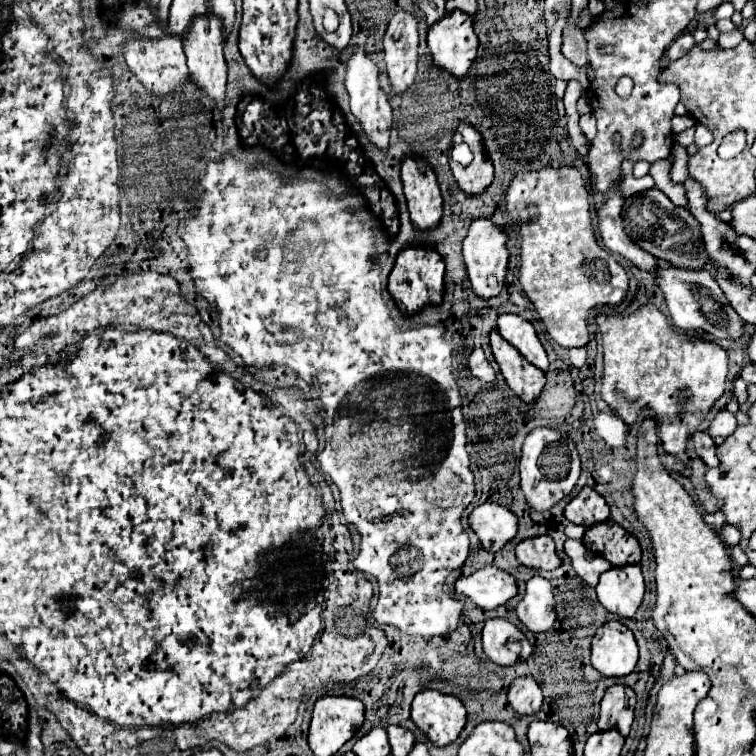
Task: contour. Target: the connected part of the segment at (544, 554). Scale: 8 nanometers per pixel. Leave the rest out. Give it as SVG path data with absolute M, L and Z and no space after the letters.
M550 536L526 538L516 546L516 558L520 564L538 570L556 570L560 566L560 558L556 556L554 542Z

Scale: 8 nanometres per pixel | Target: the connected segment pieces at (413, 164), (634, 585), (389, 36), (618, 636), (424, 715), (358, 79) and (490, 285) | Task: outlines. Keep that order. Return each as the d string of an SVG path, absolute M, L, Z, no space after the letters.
M404 158L402 184L410 222L420 230L436 228L442 220L442 196L434 170L422 158Z
M640 564L614 566L600 576L596 586L598 602L620 618L632 618L644 596L644 578Z
M396 12L384 34L384 60L394 94L404 94L416 80L418 20L408 12Z
M610 620L598 628L592 638L590 662L602 676L628 676L638 662L638 646L634 634L620 622Z
M424 690L412 702L412 720L434 746L448 746L460 736L466 710L456 696Z
M362 50L354 52L350 62L348 62L346 90L350 94L350 112L360 122L360 126L362 126L364 134L368 136L368 140L372 142L372 146L376 150L380 150L382 154L386 154L388 138L390 138L390 128L392 128L392 108L388 104L388 96L380 90L376 64L372 60L368 60L368 56Z
M480 218L474 220L470 226L468 236L462 242L462 254L468 270L468 280L472 284L472 290L478 298L490 300L496 298L502 288L504 288L504 278L506 278L506 268L508 268L508 252L506 252L506 234L502 232L500 226L494 222Z

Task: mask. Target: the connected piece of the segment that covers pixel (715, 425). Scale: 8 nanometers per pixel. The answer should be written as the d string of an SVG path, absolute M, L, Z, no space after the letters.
M722 408L722 410L714 416L714 420L710 422L708 434L710 434L712 438L714 438L714 436L726 438L726 436L730 436L734 430L736 430L736 418L734 418L734 414L730 414L726 408Z

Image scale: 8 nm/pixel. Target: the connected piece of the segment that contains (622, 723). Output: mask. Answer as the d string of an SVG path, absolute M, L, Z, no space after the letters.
M622 684L610 686L604 692L604 698L600 704L598 728L600 730L616 728L622 736L628 736L634 720L634 704L636 704L636 694L632 688Z

